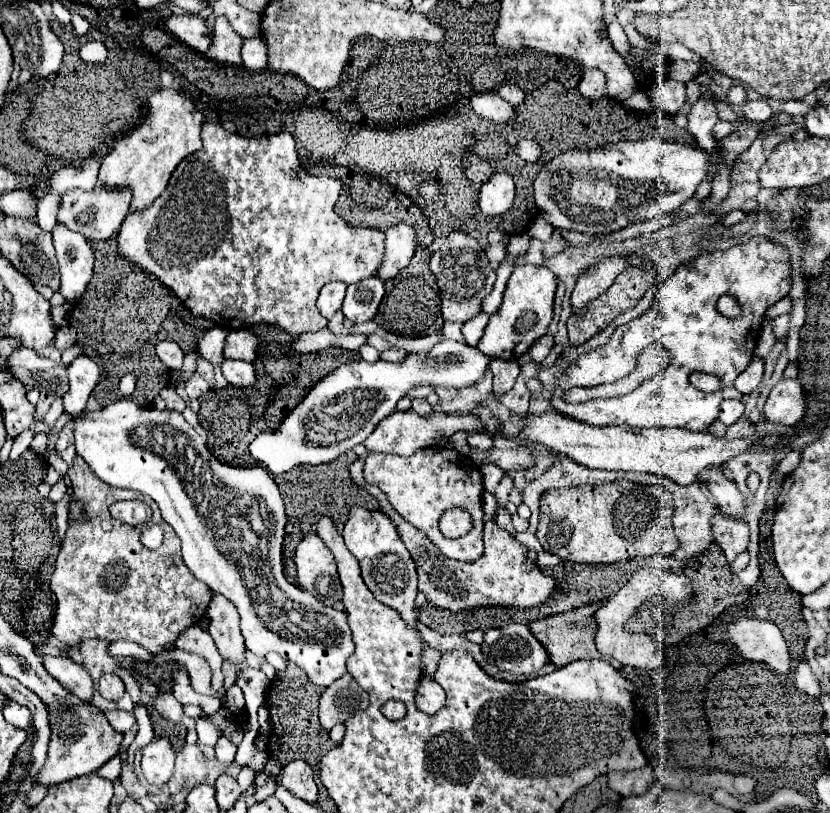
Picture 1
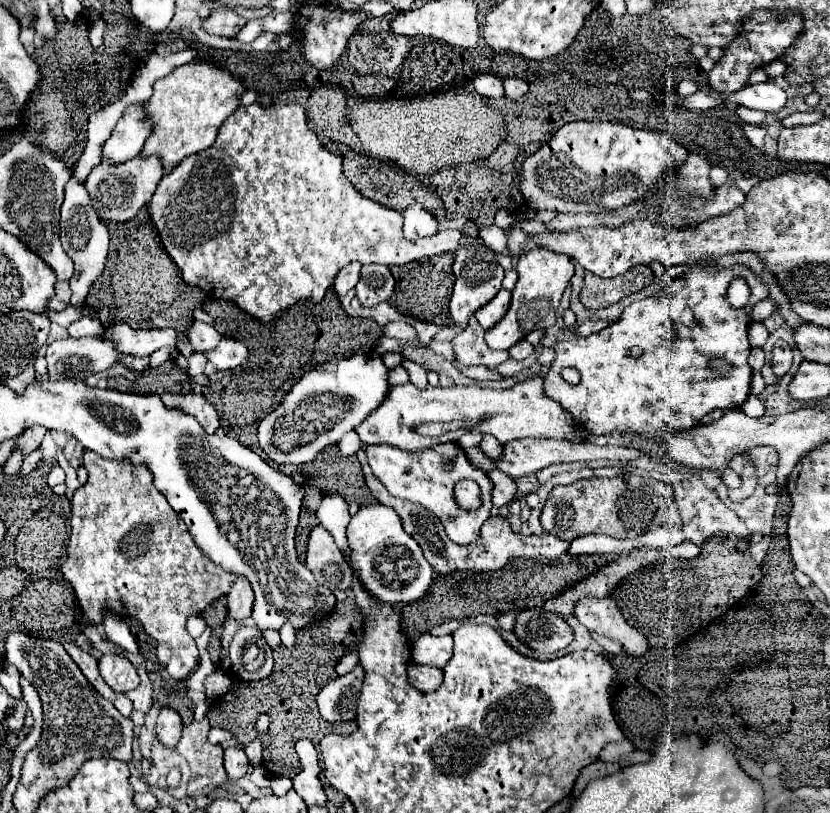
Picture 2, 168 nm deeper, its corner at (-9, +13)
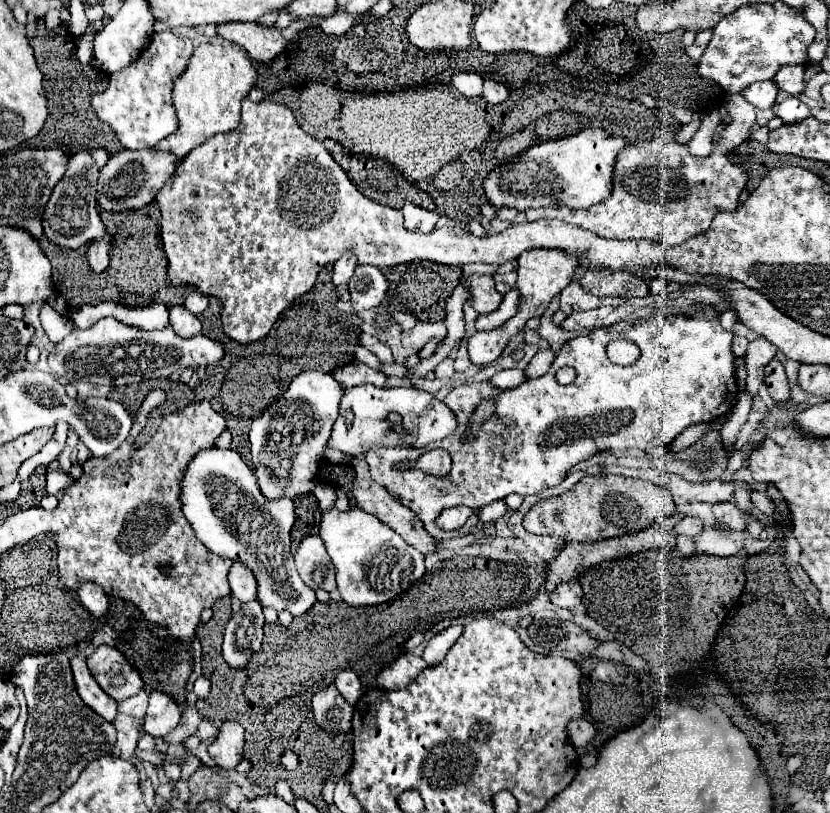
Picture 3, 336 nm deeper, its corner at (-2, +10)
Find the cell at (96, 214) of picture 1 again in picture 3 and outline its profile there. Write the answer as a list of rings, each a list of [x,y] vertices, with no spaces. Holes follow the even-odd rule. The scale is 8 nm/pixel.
[[[152,148],[146,150],[122,150],[106,162],[106,166],[100,170],[98,184],[96,184],[96,202],[100,210],[106,212],[122,212],[130,208],[142,208],[150,204],[156,196],[156,192],[164,186],[164,182],[174,174],[176,168],[176,158],[170,152],[156,152]]]

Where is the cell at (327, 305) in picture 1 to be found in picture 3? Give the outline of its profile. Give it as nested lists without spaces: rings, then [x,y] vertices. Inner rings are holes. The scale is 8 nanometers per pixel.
[[[344,254],[342,260],[338,260],[332,268],[332,284],[338,288],[342,284],[346,284],[350,280],[350,276],[354,274],[356,268],[356,258],[354,254]]]

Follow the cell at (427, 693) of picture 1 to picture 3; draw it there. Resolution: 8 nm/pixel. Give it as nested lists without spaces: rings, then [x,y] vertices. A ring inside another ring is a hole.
[[[402,654],[394,664],[390,664],[388,668],[384,668],[378,674],[378,686],[384,690],[402,690],[406,688],[410,682],[414,682],[414,678],[426,668],[428,664],[424,662],[422,656],[414,656],[414,654]]]

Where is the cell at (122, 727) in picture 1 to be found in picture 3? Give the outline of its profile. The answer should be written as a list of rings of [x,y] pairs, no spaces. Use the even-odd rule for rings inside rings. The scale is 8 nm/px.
[[[80,656],[70,658],[70,666],[72,666],[72,672],[74,672],[74,682],[76,682],[80,698],[84,698],[86,704],[94,708],[94,712],[98,712],[102,718],[112,722],[116,718],[116,700],[110,698],[98,686],[98,682],[90,674],[88,664],[86,664],[84,658],[80,658]]]

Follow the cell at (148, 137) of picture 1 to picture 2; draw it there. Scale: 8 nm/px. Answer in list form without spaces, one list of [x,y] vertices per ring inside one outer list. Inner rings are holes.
[[[191,61],[173,69],[171,75],[153,83],[153,97],[147,101],[147,111],[155,123],[155,131],[147,139],[141,157],[157,155],[163,159],[165,171],[171,171],[185,157],[211,147],[221,123],[241,105],[243,93],[245,85],[227,69],[213,63]]]

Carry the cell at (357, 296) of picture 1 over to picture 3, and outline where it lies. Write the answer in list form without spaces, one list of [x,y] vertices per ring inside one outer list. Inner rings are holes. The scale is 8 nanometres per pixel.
[[[356,266],[348,286],[350,286],[350,302],[356,310],[380,306],[388,292],[386,278],[376,266]]]

